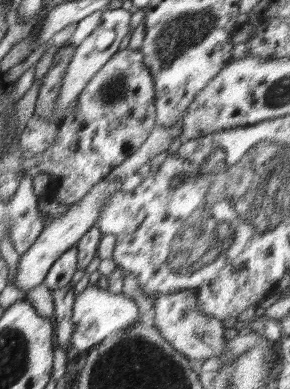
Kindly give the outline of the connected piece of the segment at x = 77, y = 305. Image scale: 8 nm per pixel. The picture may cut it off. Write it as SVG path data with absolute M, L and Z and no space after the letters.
M89 283L86 289L75 298L72 308L71 322L74 329L71 343L74 352L89 351L94 344L101 342L108 334L121 330L138 318L140 318L139 307L132 299L125 298L123 294L110 294L109 291Z

